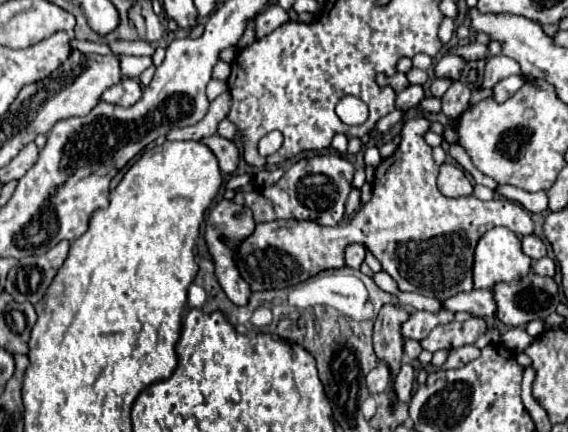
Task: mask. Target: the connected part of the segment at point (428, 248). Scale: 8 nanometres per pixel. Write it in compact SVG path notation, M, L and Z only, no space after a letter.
M425 115L411 117L403 123L401 127L401 143L397 151L383 159L379 167L375 169L375 179L373 179L373 197L371 201L363 203L359 211L353 215L353 219L347 223L339 223L335 227L325 227L315 221L271 221L271 223L259 223L255 233L243 241L237 253L237 267L241 271L241 277L249 283L251 291L263 291L263 289L283 289L283 287L293 287L297 283L303 283L305 279L317 275L319 271L327 269L341 269L345 267L345 247L349 243L359 243L365 245L375 259L383 265L383 269L397 281L401 291L413 291L421 293L427 297L435 297L439 301L445 301L445 297L453 297L461 291L471 291L473 289L473 245L477 245L477 239L481 233L503 225L511 229L515 235L525 237L533 233L533 219L529 213L509 201L509 199L491 199L491 201L481 201L473 195L469 197L459 197L459 199L449 199L445 197L435 181L439 173L439 165L433 161L431 147L425 143L423 135L429 131L431 121Z

